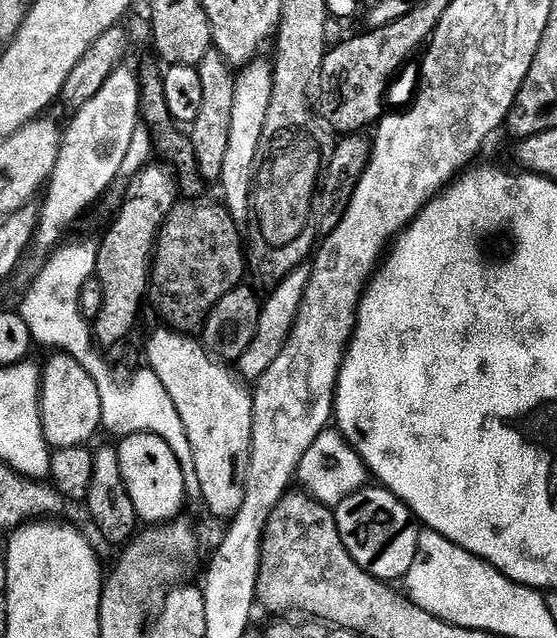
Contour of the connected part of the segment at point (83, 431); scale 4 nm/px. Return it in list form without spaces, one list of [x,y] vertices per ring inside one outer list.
[[[52,354],[52,359],[42,364],[41,386],[39,389],[39,408],[43,422],[43,435],[47,446],[52,449],[60,447],[82,447],[90,444],[91,438],[103,426],[100,394],[93,378],[67,354]]]

